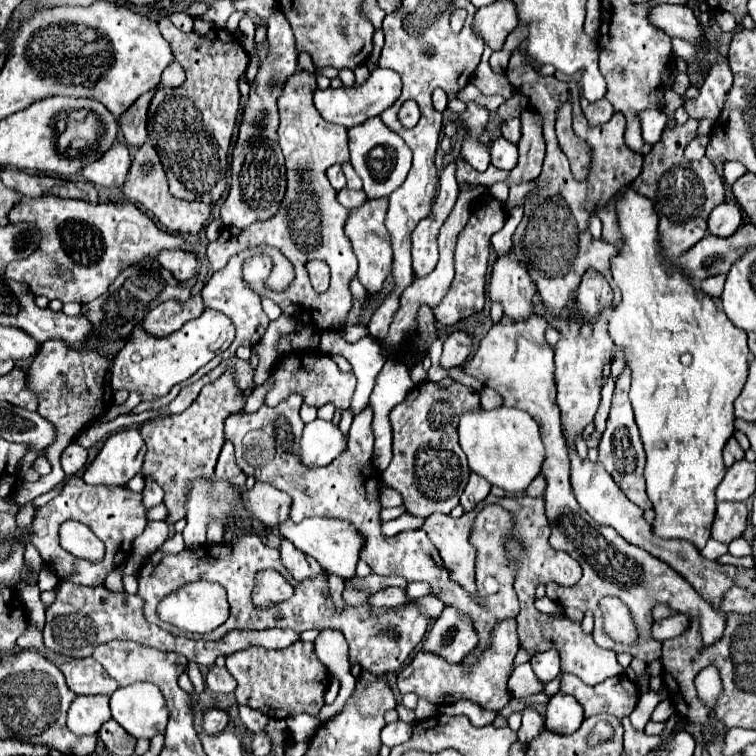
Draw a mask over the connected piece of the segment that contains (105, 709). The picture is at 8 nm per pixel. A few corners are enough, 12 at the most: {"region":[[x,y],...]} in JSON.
{"region":[[76,697],[68,729],[94,735],[110,719],[110,697]]}

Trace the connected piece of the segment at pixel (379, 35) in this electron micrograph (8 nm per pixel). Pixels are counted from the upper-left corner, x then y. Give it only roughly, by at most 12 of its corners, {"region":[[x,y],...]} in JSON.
{"region":[[376,30],[368,63],[378,62],[384,46],[383,30]]}

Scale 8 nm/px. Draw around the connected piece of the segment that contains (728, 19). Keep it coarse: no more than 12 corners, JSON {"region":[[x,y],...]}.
{"region":[[720,10],[716,22],[724,32],[737,26],[731,13]]}

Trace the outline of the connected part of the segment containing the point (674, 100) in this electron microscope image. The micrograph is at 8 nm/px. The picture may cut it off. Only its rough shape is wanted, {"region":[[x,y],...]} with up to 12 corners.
{"region":[[666,91],[666,127],[674,127],[675,110],[682,106],[682,97],[676,92]]}

